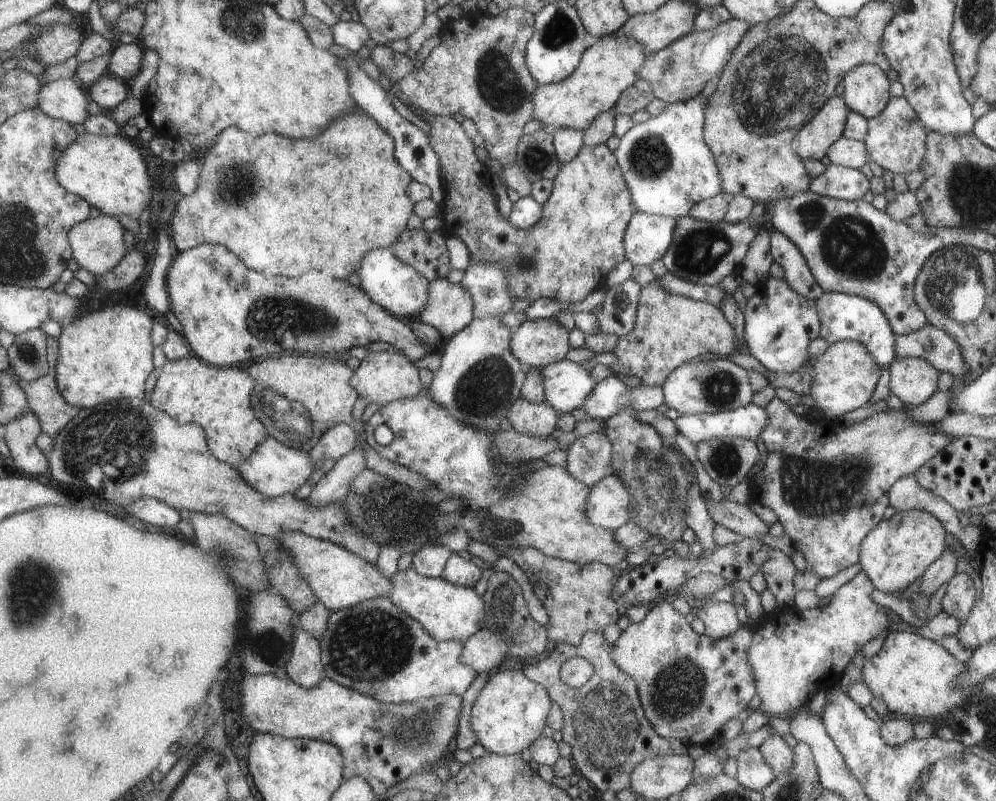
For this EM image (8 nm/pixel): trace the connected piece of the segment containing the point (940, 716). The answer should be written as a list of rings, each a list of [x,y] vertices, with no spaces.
[[[888,631],[882,649],[867,659],[862,674],[873,697],[881,699],[890,713],[913,721],[943,724],[950,710],[962,708],[974,687],[964,688],[956,684],[964,670],[968,672],[968,662],[952,656],[940,643],[912,632]]]

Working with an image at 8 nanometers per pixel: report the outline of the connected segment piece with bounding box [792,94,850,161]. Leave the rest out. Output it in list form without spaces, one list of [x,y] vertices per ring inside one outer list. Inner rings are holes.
[[[829,95],[825,107],[809,123],[804,124],[792,140],[792,148],[800,160],[818,160],[844,135],[850,110],[843,96]]]

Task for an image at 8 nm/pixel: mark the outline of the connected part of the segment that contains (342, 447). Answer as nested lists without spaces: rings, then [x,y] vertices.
[[[336,424],[322,436],[321,440],[309,451],[310,460],[324,462],[326,459],[338,461],[354,450],[357,438],[348,424]]]

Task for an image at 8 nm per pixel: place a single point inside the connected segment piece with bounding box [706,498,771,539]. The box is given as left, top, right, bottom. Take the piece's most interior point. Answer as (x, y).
(739, 518)

